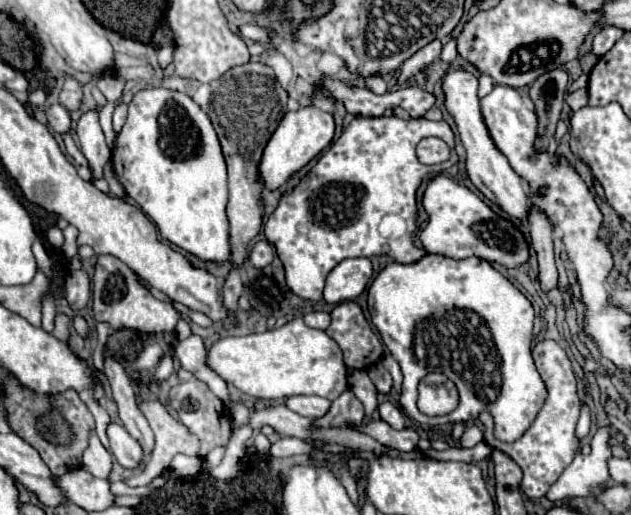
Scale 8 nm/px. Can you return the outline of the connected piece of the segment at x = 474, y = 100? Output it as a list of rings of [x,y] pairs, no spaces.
[[[450,69],[444,77],[444,93],[446,93],[446,107],[450,115],[454,117],[458,125],[460,139],[466,149],[466,171],[474,187],[488,197],[494,205],[498,205],[502,211],[506,211],[512,219],[528,219],[528,195],[526,195],[526,185],[522,177],[518,177],[512,167],[508,165],[508,159],[496,149],[494,141],[488,135],[488,129],[482,121],[480,113],[480,101],[478,101],[478,79],[464,71],[464,69]]]

